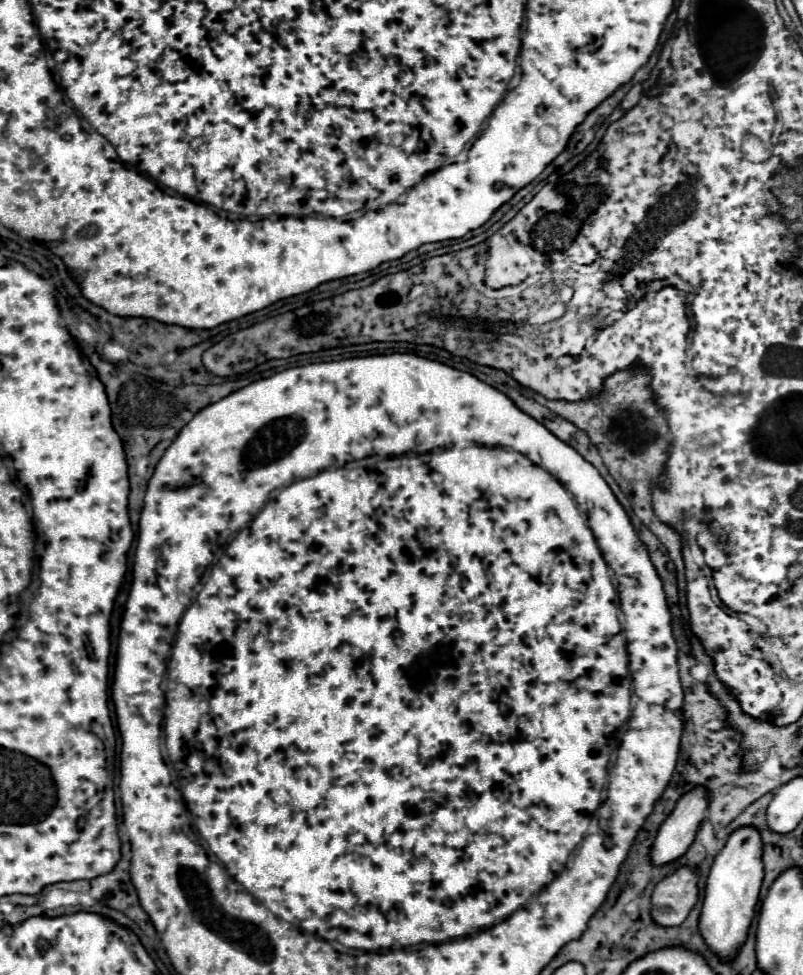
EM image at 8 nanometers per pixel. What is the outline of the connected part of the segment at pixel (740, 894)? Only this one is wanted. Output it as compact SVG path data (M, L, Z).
M755 827L735 829L725 847L717 853L711 873L707 877L703 913L699 919L701 935L721 959L729 959L737 947L747 939L747 929L753 919L755 905L759 901L759 891L763 883L763 841Z

